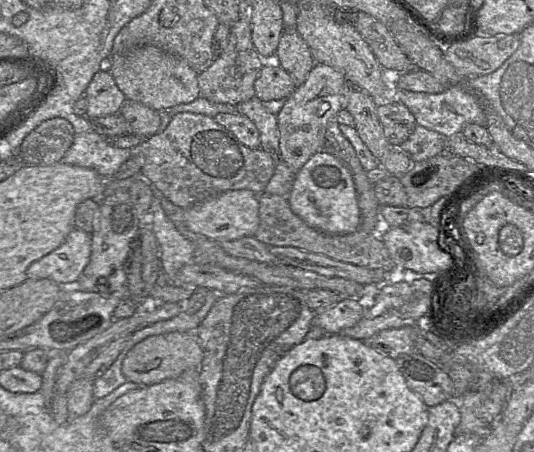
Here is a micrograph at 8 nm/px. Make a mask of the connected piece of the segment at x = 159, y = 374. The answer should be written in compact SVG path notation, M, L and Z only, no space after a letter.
M169 332L148 336L136 343L122 362L123 375L132 382L153 385L166 379L178 378L189 369L199 369L203 350L195 332Z

